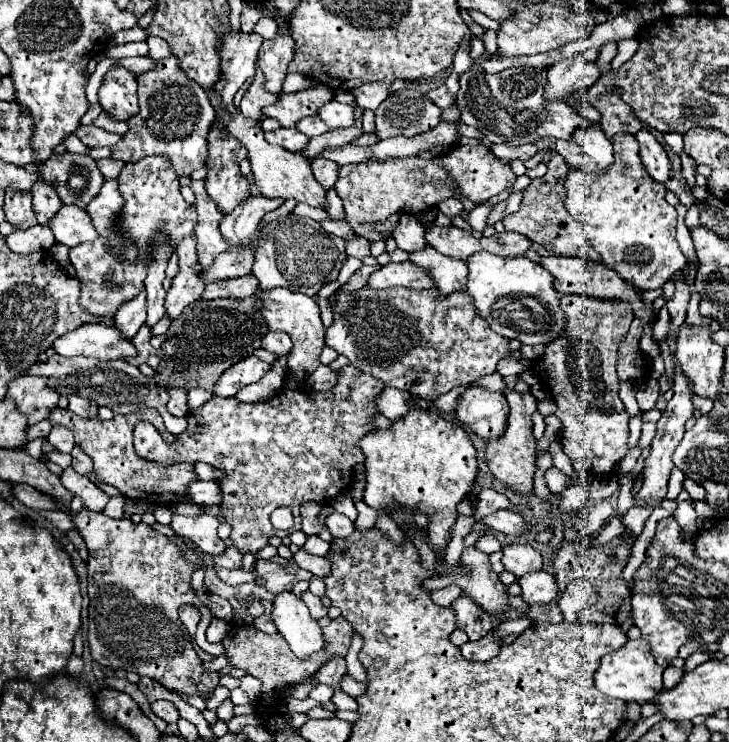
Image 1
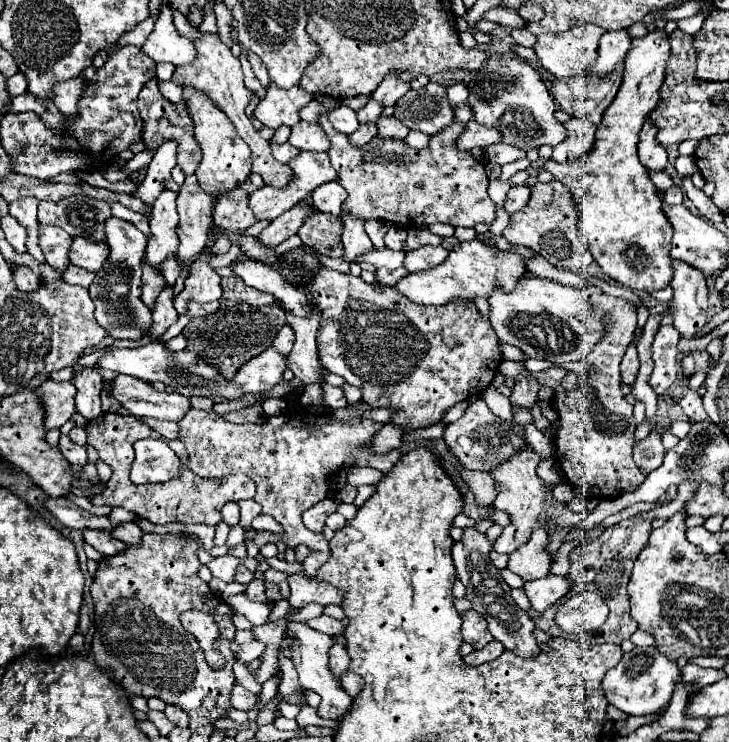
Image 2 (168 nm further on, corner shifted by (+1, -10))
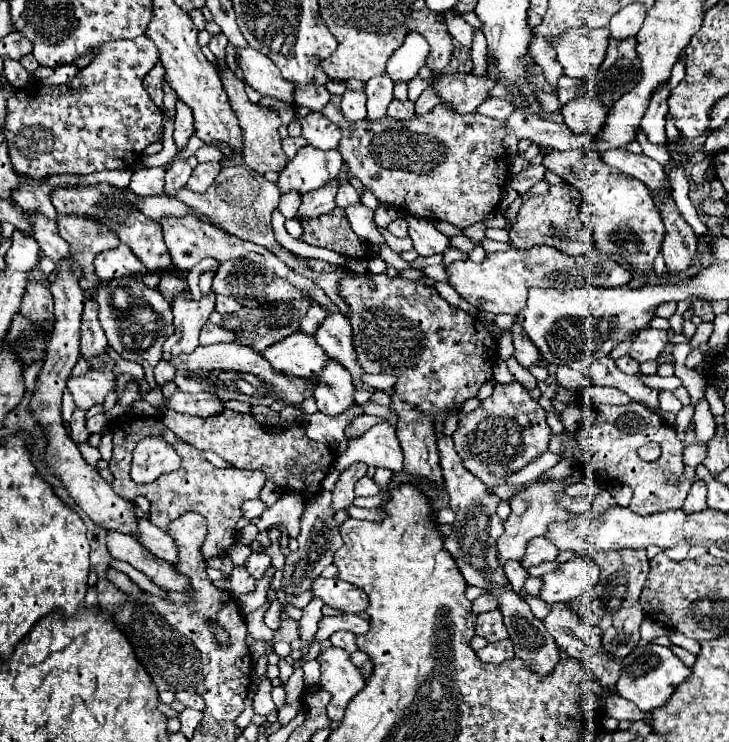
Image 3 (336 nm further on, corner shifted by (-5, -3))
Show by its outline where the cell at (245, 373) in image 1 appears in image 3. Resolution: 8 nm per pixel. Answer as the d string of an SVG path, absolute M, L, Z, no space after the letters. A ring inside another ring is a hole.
M300 331L288 335L288 339L282 339L280 343L274 343L262 355L272 363L274 371L288 371L288 375L300 377L314 377L328 359L316 339Z

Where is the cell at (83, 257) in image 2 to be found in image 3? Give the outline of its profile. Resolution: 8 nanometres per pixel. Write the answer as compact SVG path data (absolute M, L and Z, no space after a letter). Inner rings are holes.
M118 245L112 251L102 251L94 259L94 269L102 281L108 281L126 273L136 273L136 275L146 273L146 267L136 259L136 255L132 255L132 249L124 245Z

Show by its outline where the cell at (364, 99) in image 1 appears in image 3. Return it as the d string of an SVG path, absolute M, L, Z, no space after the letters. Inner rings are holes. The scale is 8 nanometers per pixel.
M408 33L402 47L396 49L394 55L388 59L386 73L394 83L410 83L418 75L418 69L426 65L428 51L430 47L424 37L420 37L418 33Z

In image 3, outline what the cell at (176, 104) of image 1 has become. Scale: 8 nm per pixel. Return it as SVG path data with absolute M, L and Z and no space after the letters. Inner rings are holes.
M156 63L154 69L144 77L144 89L148 91L148 95L152 97L152 101L154 101L158 107L162 107L162 97L164 97L162 77L164 77L164 65L162 65L162 63Z

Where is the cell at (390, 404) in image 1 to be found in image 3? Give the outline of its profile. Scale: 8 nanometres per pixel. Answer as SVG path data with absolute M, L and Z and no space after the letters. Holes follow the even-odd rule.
M382 421L372 429L368 429L364 435L356 439L348 439L346 451L336 457L334 467L322 481L322 489L332 491L332 487L336 485L336 479L340 479L344 469L352 467L354 463L386 467L392 473L400 473L402 461L404 461L404 453L400 451L396 429L388 421Z

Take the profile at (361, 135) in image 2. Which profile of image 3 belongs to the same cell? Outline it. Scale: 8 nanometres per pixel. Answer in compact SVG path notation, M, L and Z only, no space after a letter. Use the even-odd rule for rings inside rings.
M384 73L378 77L372 77L366 83L366 97L368 97L368 117L366 119L382 119L386 115L386 107L390 105L392 97L392 79Z

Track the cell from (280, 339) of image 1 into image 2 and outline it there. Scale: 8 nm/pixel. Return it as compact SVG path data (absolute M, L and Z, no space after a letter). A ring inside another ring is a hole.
M284 326L280 332L278 332L278 336L276 336L276 340L274 340L274 348L278 350L278 352L282 352L282 354L288 354L290 350L292 350L292 344L294 344L294 330L292 330L292 326Z

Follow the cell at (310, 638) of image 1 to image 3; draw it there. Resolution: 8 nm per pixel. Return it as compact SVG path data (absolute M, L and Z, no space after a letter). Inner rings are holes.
M338 647L322 649L316 661L322 669L320 687L332 695L328 703L328 717L332 721L342 721L350 699L364 687L364 677L360 675L360 669L350 661L348 653Z

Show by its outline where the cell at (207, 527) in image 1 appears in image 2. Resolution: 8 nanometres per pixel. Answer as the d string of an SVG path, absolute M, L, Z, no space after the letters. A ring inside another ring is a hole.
M218 556L212 562L208 562L208 568L212 570L212 576L224 582L234 582L234 572L242 560L234 556Z

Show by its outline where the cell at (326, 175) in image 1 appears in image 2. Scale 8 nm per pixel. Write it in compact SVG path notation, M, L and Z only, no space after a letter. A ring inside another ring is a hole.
M328 182L326 186L314 190L314 196L310 196L310 198L318 206L320 212L330 212L330 214L340 216L342 202L346 200L346 196L348 196L346 190L338 182Z

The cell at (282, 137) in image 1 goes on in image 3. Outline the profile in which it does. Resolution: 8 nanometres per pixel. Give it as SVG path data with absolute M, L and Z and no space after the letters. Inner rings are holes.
M286 137L286 139L282 139L282 149L284 149L284 153L286 153L288 159L294 159L296 151L300 147L304 147L304 145L306 145L304 137Z

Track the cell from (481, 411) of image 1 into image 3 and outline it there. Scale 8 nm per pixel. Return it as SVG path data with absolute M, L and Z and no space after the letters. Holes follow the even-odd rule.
M508 383L508 385L496 385L494 393L480 403L480 407L472 413L468 413L464 419L458 421L458 429L454 431L452 439L454 439L454 447L458 451L458 455L462 457L464 467L476 475L482 483L486 483L488 487L496 487L500 483L504 483L504 475L522 469L524 465L528 465L530 461L534 461L540 453L544 453L548 449L548 439L550 439L552 431L546 425L546 411L532 401L530 393L520 385L520 383Z

